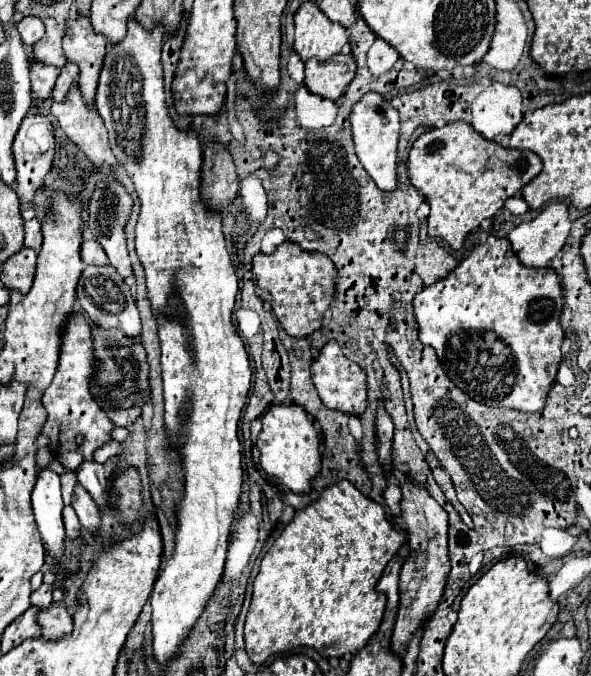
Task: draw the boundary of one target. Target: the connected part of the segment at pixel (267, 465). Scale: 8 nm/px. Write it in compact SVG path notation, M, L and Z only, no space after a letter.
M281 404L271 406L263 418L263 430L257 438L257 448L261 452L261 466L269 476L275 476L285 484L291 492L307 494L311 490L311 480L321 470L321 454L319 454L319 438L313 424L307 418L307 412L297 404Z

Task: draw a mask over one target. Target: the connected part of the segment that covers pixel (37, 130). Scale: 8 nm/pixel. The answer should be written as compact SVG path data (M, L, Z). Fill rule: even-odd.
M29 114L23 118L21 128L13 142L13 154L17 164L17 194L21 198L21 204L31 204L33 194L39 186L43 186L45 174L51 170L53 154L55 154L55 138L53 138L53 124L47 116L41 114Z

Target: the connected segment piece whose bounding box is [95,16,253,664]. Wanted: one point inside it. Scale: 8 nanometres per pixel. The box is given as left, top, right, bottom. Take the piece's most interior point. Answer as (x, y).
(206, 369)

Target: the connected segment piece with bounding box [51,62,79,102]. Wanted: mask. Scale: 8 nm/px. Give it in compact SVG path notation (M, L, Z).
M67 62L67 64L61 68L61 74L59 74L57 84L55 84L55 88L53 88L53 94L51 94L55 102L61 102L61 100L67 96L69 86L77 80L77 76L79 76L79 68L77 68L77 64Z

